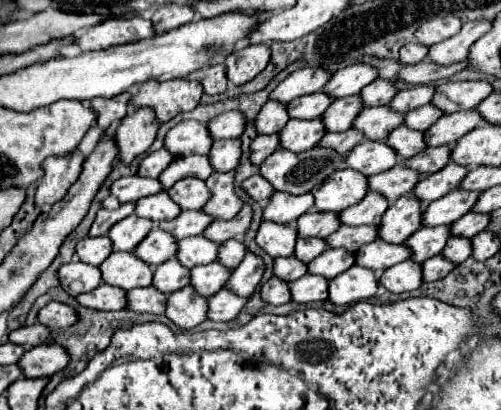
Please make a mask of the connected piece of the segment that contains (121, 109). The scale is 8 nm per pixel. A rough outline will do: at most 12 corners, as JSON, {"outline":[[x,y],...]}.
{"outline":[[131,93],[93,99],[97,125],[105,131],[127,115]]}

